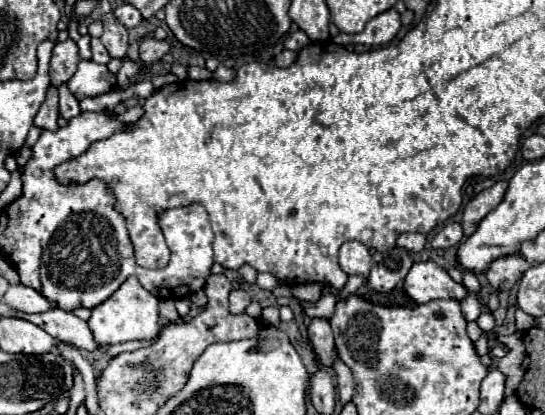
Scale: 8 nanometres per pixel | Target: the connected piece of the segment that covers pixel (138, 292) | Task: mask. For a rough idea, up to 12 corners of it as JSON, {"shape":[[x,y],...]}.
{"shape":[[131,276],[87,324],[99,346],[151,340],[159,300]]}

